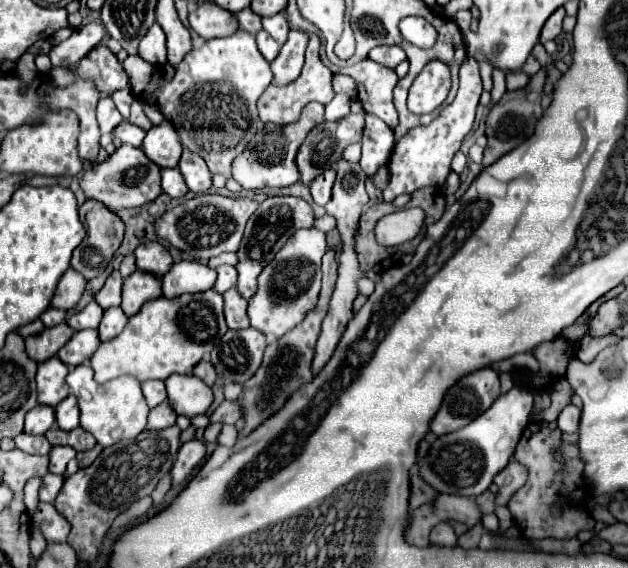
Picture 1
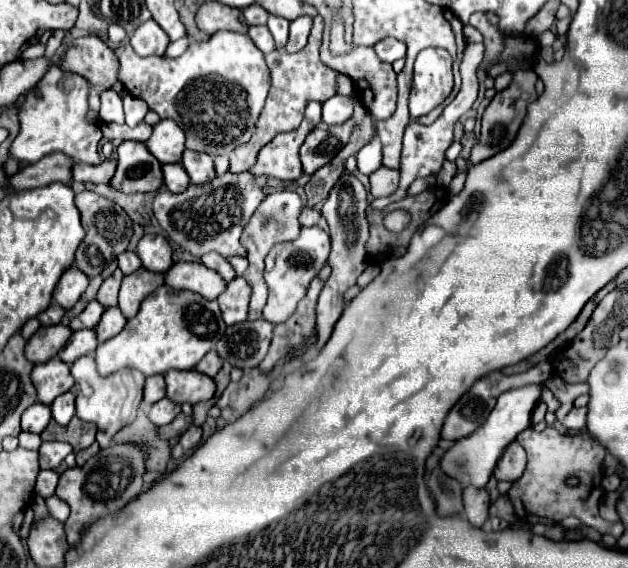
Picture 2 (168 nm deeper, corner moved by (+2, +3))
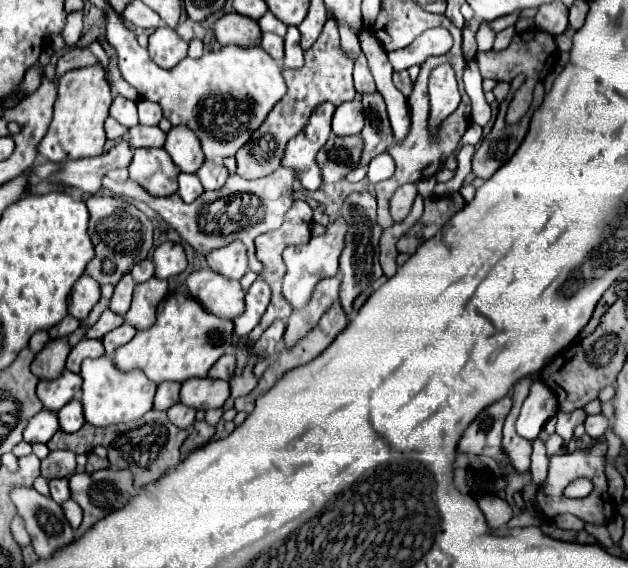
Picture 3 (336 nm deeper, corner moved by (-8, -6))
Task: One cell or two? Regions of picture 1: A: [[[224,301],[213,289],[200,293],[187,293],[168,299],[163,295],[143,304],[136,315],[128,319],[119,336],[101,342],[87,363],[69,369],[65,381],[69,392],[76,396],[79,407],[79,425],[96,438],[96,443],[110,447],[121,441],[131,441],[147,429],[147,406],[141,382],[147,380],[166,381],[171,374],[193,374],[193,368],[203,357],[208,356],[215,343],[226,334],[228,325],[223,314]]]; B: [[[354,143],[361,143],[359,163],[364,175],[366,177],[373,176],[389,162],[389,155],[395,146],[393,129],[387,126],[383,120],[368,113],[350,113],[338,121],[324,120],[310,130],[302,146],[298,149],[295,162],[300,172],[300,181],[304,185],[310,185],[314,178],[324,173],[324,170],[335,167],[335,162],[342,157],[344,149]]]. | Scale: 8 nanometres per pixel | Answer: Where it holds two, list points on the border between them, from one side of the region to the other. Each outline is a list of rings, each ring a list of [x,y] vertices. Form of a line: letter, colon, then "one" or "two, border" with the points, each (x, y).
A: two, border (88, 361), (93, 369), (93, 377), (99, 383), (125, 374), (135, 377), (140, 382)
B: two, border (364, 113), (363, 128), (361, 142)

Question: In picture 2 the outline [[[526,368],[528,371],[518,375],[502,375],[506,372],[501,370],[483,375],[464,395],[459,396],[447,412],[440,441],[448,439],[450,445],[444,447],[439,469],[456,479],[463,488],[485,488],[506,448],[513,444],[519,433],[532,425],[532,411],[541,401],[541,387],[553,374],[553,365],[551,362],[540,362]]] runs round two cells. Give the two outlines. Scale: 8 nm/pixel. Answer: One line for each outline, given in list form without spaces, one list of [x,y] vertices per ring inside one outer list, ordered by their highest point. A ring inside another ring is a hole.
[[[540,362],[534,366],[528,365],[526,368],[528,371],[518,373],[518,375],[502,375],[506,372],[493,370],[491,373],[483,375],[483,377],[480,377],[480,379],[474,382],[474,385],[472,385],[464,395],[459,396],[456,404],[450,408],[450,412],[447,412],[441,427],[440,441],[444,442],[445,439],[448,439],[447,443],[450,444],[453,441],[460,439],[461,436],[469,435],[471,431],[478,429],[480,425],[484,424],[484,421],[486,421],[487,416],[490,415],[492,409],[494,409],[498,397],[505,391],[525,387],[525,385],[543,385],[543,383],[553,374],[553,365],[551,362]]]
[[[541,384],[525,385],[525,387],[509,389],[502,393],[484,424],[475,431],[471,431],[469,435],[461,436],[460,439],[444,447],[439,469],[448,477],[456,479],[463,488],[466,486],[485,488],[494,474],[494,468],[503,458],[506,448],[513,444],[519,433],[532,425],[532,411],[541,401],[541,387]]]

